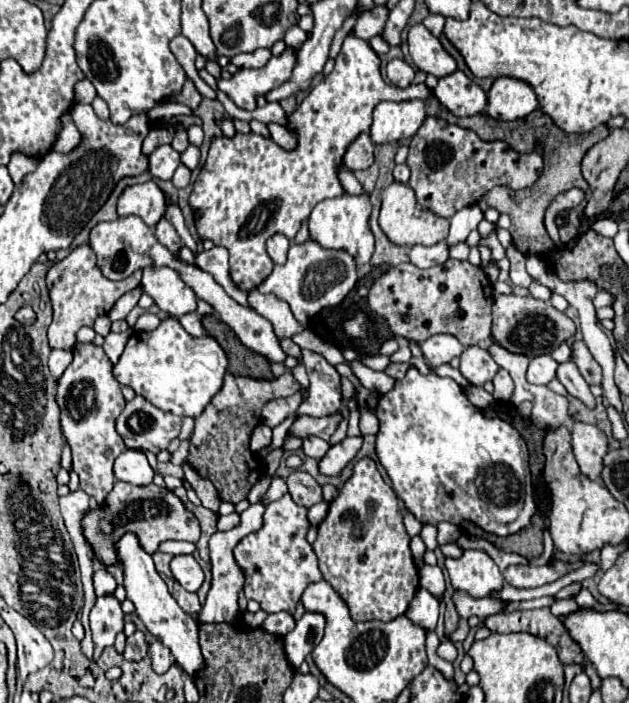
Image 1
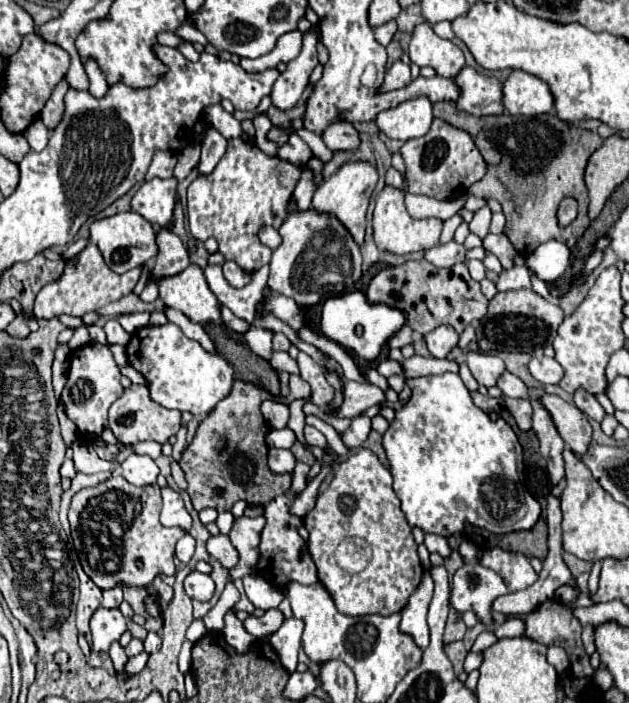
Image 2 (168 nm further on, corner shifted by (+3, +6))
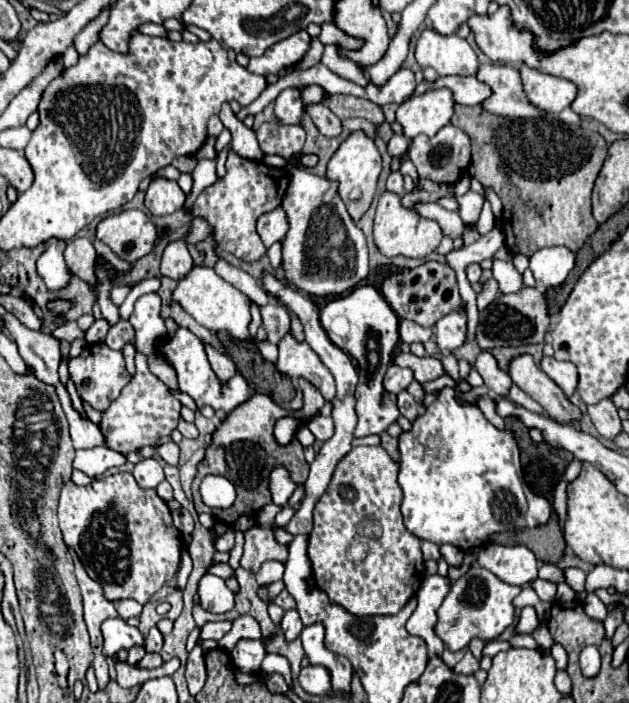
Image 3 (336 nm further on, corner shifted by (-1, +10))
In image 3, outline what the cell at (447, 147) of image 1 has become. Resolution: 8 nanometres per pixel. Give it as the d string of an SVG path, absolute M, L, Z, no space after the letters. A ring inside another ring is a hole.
M454 125L442 127L434 137L418 135L410 145L410 161L416 165L420 177L428 177L432 181L442 183L456 183L462 177L462 171L466 173L470 165L470 139Z

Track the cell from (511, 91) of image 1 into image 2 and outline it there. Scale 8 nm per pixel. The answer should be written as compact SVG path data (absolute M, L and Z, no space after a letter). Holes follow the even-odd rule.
M512 71L504 81L502 93L504 107L510 115L534 117L552 109L552 93L548 85L524 71Z

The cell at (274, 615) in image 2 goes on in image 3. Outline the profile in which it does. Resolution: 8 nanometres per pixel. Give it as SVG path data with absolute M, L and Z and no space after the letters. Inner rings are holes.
M242 615L232 623L232 629L218 641L218 647L232 651L238 641L242 641L242 639L260 639L260 637L262 637L260 625L250 615Z

